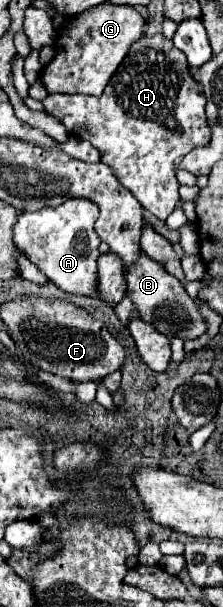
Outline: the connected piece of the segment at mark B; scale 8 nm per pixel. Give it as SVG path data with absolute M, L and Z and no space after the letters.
M142 249L138 251L138 259L132 265L124 265L124 277L128 281L128 297L132 299L140 317L164 335L194 339L206 331L206 323L198 313L196 301L188 297L182 283L174 275L170 275L160 263L150 259Z

